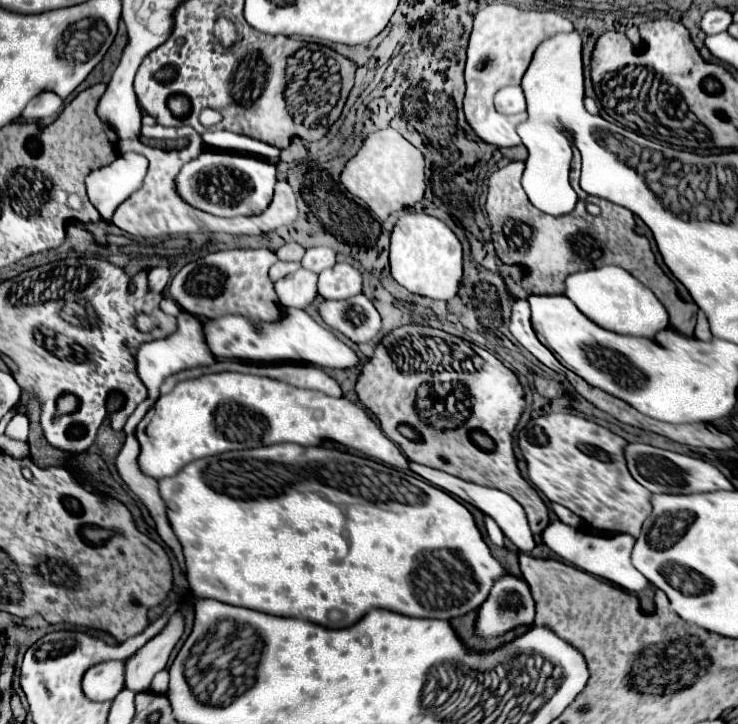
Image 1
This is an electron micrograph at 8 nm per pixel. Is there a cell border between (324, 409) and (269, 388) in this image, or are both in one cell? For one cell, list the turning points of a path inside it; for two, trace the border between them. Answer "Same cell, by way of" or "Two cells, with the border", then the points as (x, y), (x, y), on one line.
Same cell, by way of (297, 393)

